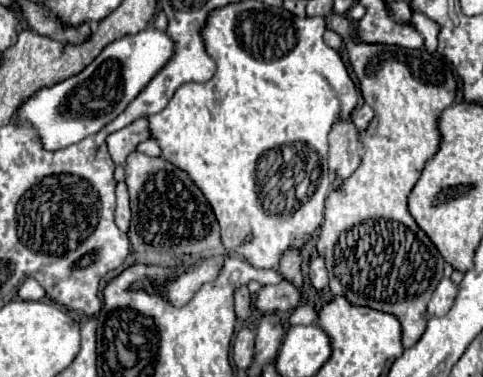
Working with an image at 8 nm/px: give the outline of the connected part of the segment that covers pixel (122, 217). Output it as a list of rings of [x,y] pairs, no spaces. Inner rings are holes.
[[[118,182],[116,184],[116,226],[120,230],[128,230],[130,224],[130,206],[128,206],[128,192],[126,192],[126,184]]]

